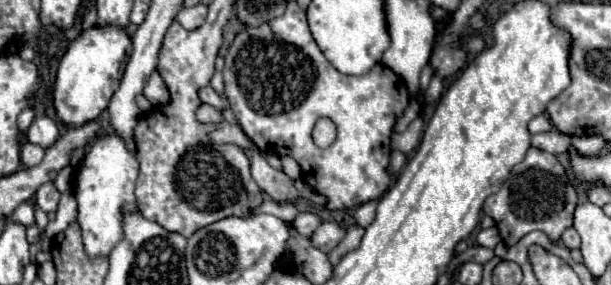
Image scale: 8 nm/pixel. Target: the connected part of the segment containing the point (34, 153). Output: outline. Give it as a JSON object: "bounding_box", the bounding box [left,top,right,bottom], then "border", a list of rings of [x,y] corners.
{"bounding_box":[20,142,44,166],"border":[[[24,142],[22,144],[22,150],[20,150],[20,160],[24,166],[38,166],[44,158],[44,148],[42,146],[36,146],[36,144],[30,144],[30,142]]]}

